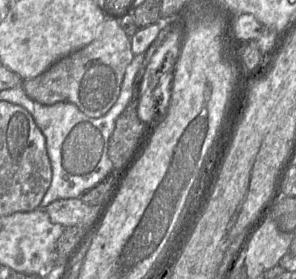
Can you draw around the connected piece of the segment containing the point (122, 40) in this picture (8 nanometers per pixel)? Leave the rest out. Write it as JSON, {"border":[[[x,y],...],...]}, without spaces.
{"border":[[[105,18],[95,40],[58,61],[41,75],[23,80],[23,90],[28,97],[42,105],[70,102],[85,115],[99,118],[115,104],[126,67],[133,57],[130,37],[121,28],[120,21]]]}

